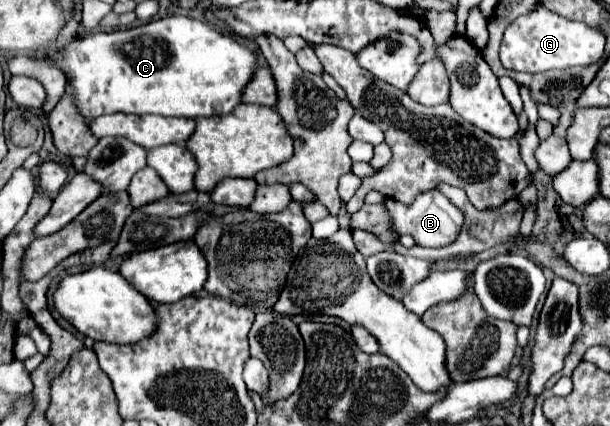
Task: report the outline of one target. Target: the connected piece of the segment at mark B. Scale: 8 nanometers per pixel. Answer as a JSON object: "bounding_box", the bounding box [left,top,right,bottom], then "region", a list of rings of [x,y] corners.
{"bounding_box":[385,189,463,247],"region":[[[433,189],[427,193],[417,195],[413,205],[403,205],[395,199],[385,201],[391,217],[393,217],[393,227],[399,235],[411,235],[419,247],[445,247],[457,239],[463,227],[463,211],[453,205],[441,191]]]}

